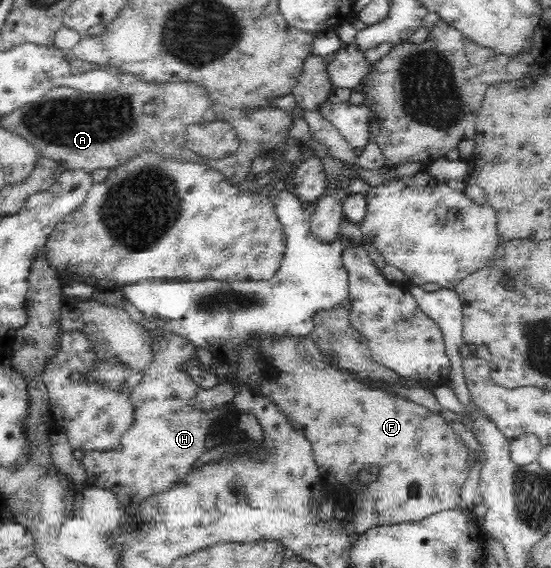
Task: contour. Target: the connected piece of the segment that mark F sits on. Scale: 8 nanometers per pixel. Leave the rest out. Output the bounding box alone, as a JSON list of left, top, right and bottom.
[211,336,470,535]

